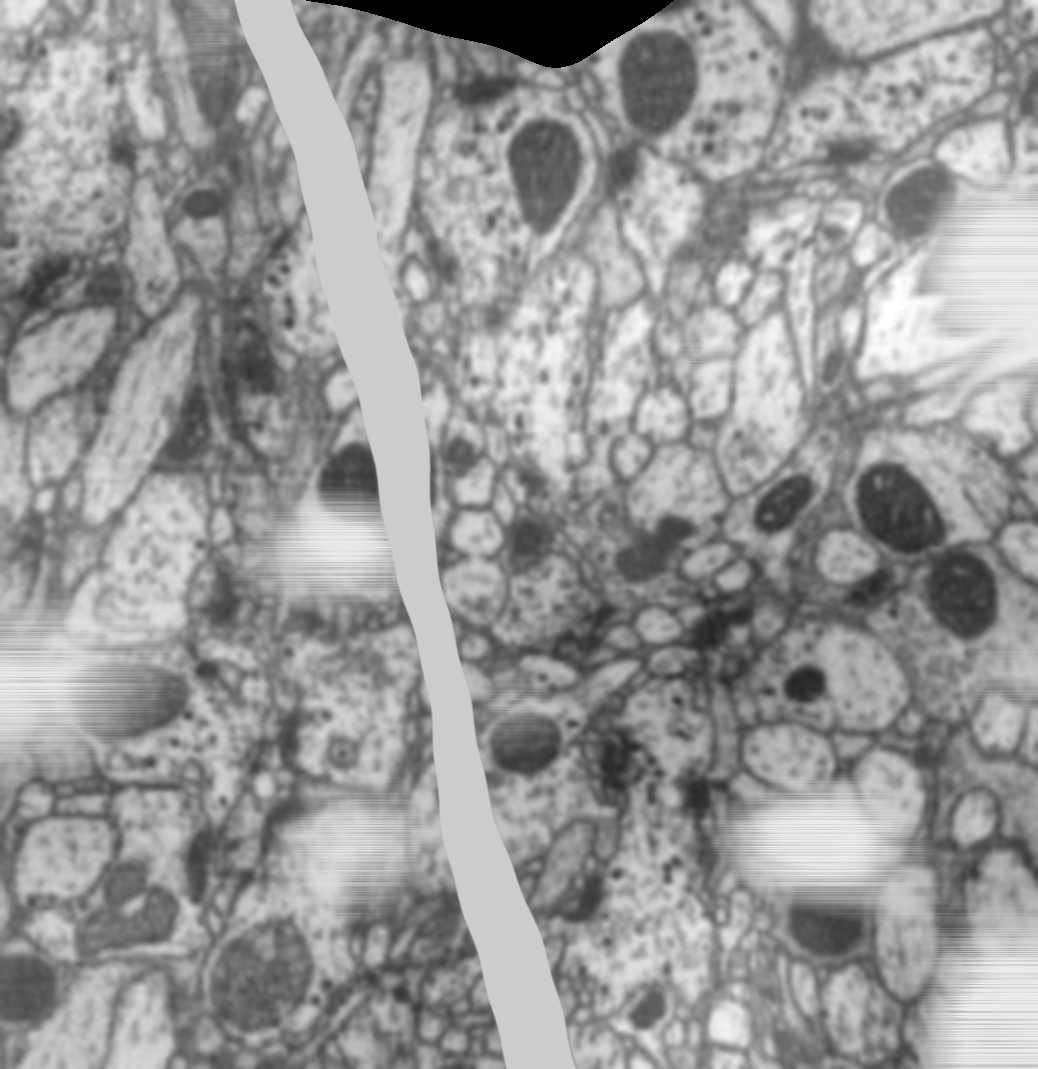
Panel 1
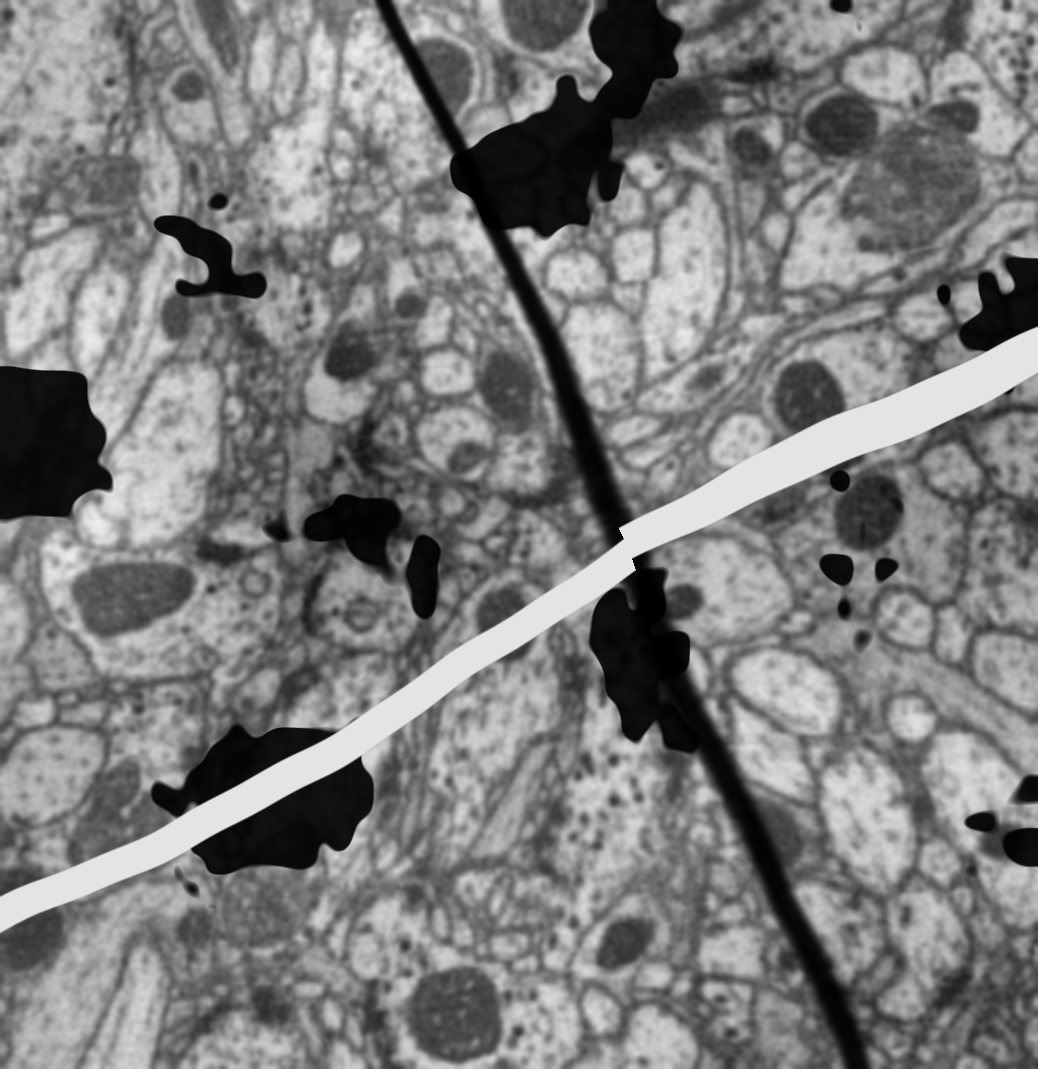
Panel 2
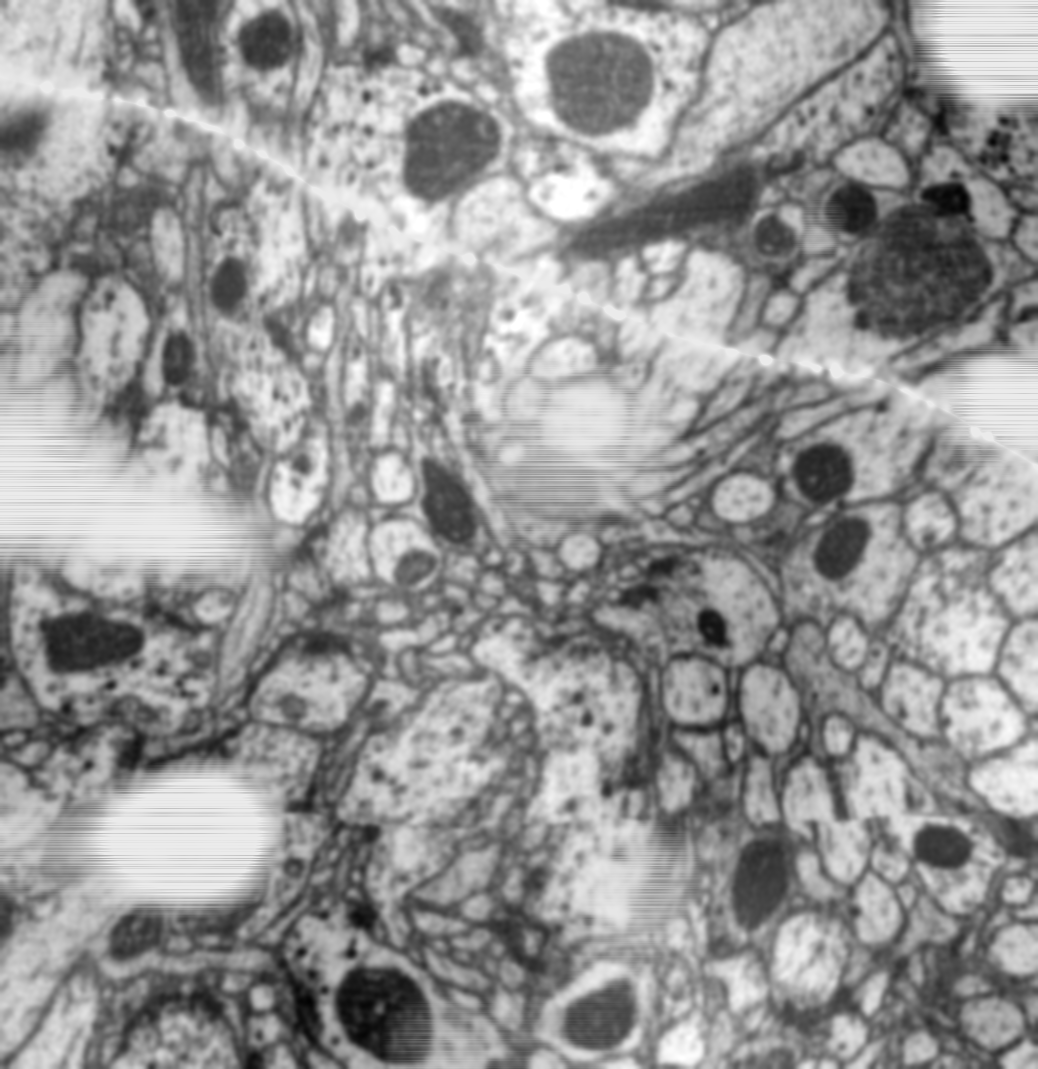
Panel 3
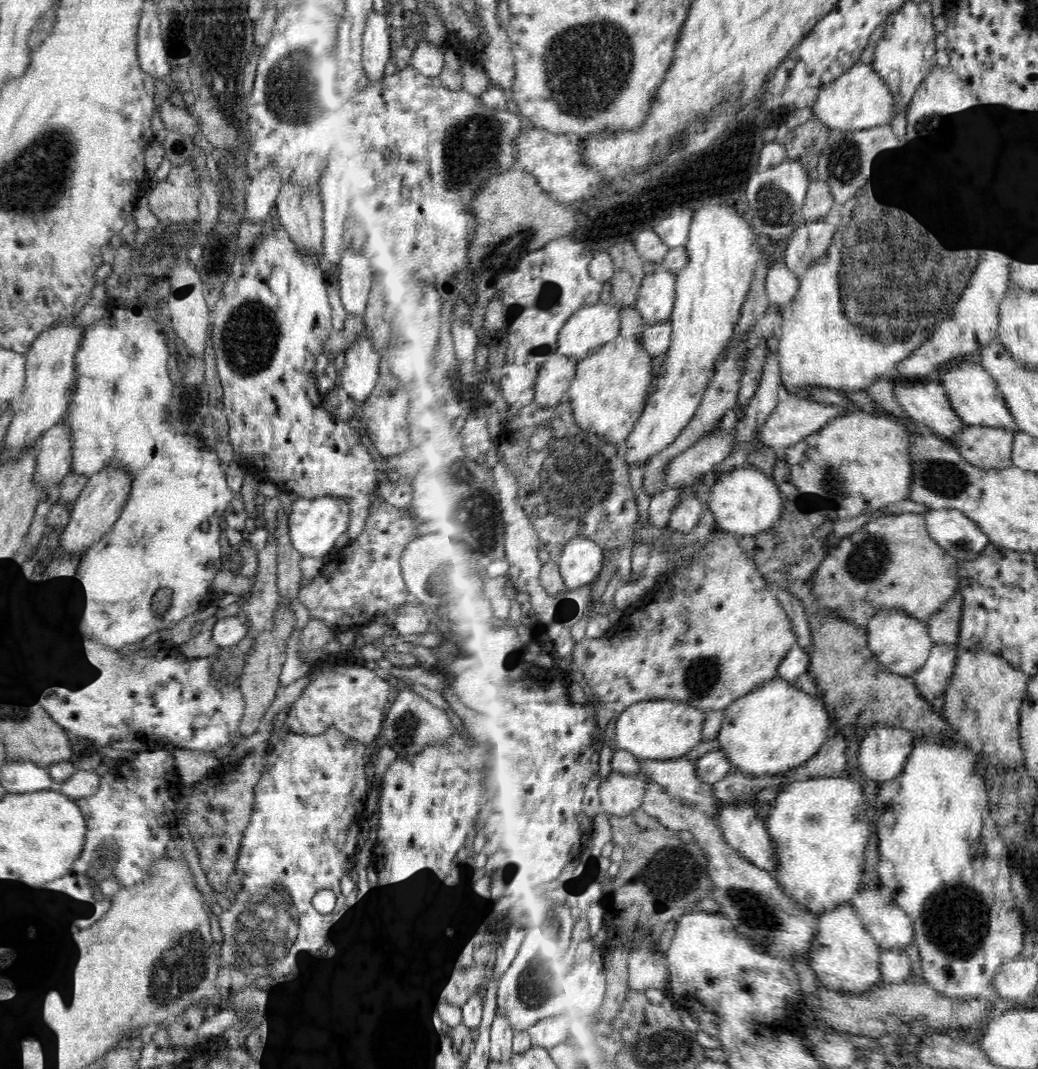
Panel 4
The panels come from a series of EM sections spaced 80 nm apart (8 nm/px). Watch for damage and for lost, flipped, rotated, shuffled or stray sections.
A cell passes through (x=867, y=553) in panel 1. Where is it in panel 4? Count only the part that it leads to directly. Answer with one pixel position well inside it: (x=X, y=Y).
(x=745, y=501)

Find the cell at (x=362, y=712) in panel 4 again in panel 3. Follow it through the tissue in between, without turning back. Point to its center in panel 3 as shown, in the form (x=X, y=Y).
(x=321, y=676)

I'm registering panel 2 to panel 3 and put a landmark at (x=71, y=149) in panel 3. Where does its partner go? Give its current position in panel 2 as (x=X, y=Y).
(x=65, y=123)

